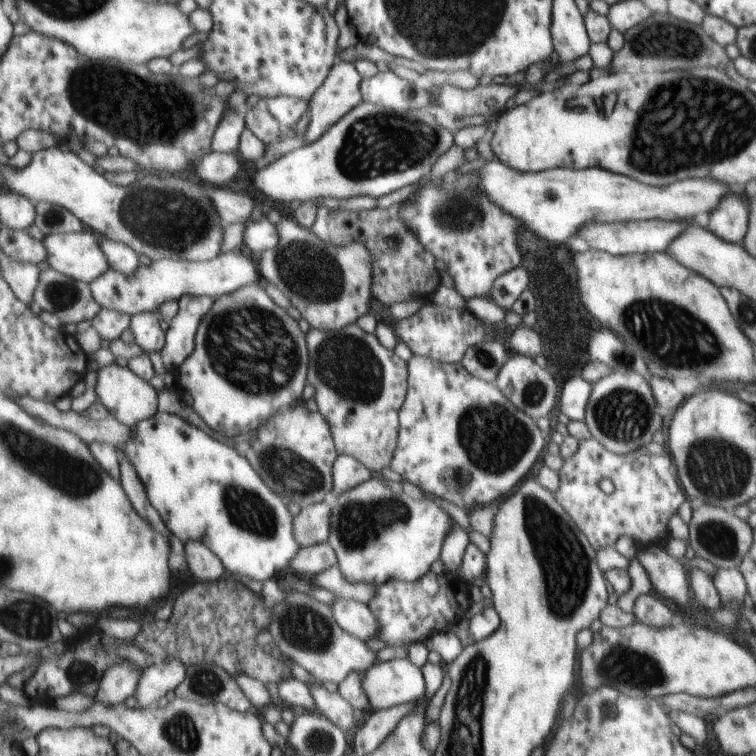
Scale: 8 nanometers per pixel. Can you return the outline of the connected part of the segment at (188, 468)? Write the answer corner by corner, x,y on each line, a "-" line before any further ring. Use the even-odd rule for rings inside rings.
159,411
153,418
129,428
131,436
117,446
117,452
121,459
129,460
137,468
139,476
145,480
153,506
183,542
203,542
221,557
227,573
237,578
243,575
267,582
288,575
290,560
301,550
293,538
293,517
287,510
288,501
261,478
248,457
173,414

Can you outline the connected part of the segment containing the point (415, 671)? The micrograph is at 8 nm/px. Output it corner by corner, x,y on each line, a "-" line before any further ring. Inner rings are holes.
406,658
375,662
363,672
360,684
371,711
411,704
425,694
421,669

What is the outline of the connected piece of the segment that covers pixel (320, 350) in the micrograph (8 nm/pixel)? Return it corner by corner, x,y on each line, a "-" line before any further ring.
357,324
334,331
309,329
307,348
310,349
309,383
314,388
317,411
329,421
337,453
349,456
361,463
373,476
380,476
383,468
390,464
397,446
398,410
405,396
407,369
405,361
392,350
383,348
373,333
366,333

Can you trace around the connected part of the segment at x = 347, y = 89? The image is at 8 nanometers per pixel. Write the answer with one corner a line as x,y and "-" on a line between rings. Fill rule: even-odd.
338,62
334,67
330,68
330,74
326,76
325,82
310,98
309,126
306,128
305,136
303,137
304,144
309,144
309,142
313,142
313,140
325,134
342,116
349,114
359,104
362,100
361,80
361,74
351,63

